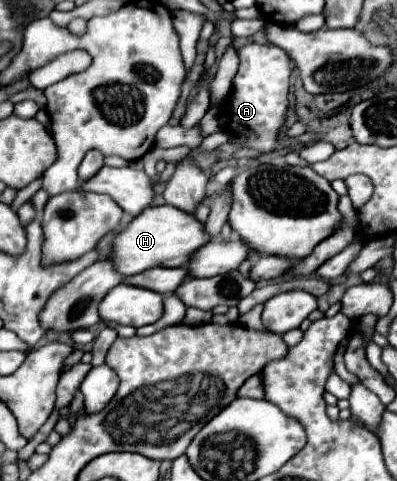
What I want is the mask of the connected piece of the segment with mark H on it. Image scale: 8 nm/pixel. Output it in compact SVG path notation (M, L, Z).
M162 205L162 207L148 207L144 209L124 231L120 231L114 239L114 253L112 261L114 267L124 275L138 275L152 267L184 267L188 257L210 241L204 223L182 209Z

